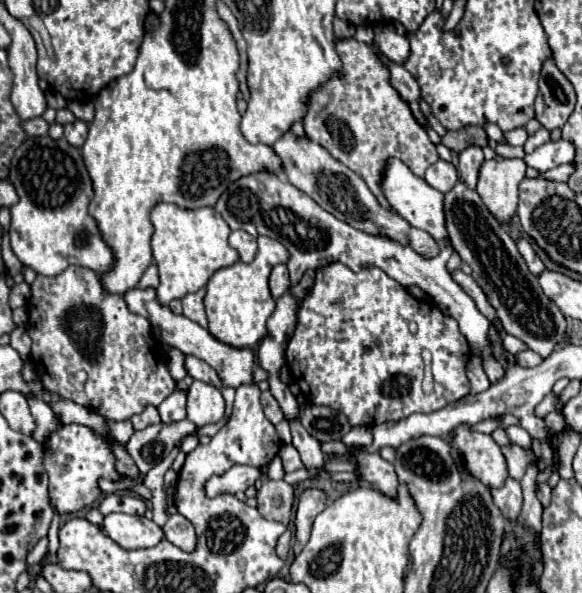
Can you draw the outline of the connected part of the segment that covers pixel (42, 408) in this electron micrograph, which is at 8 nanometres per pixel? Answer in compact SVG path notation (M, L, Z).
M29 397L27 401L28 405L30 405L32 417L34 417L34 421L36 421L36 429L34 429L32 437L34 437L40 445L44 445L44 441L46 441L56 429L60 429L60 421L58 421L58 417L54 415L54 411L52 411L44 401L40 401L40 399L36 399L36 397Z

